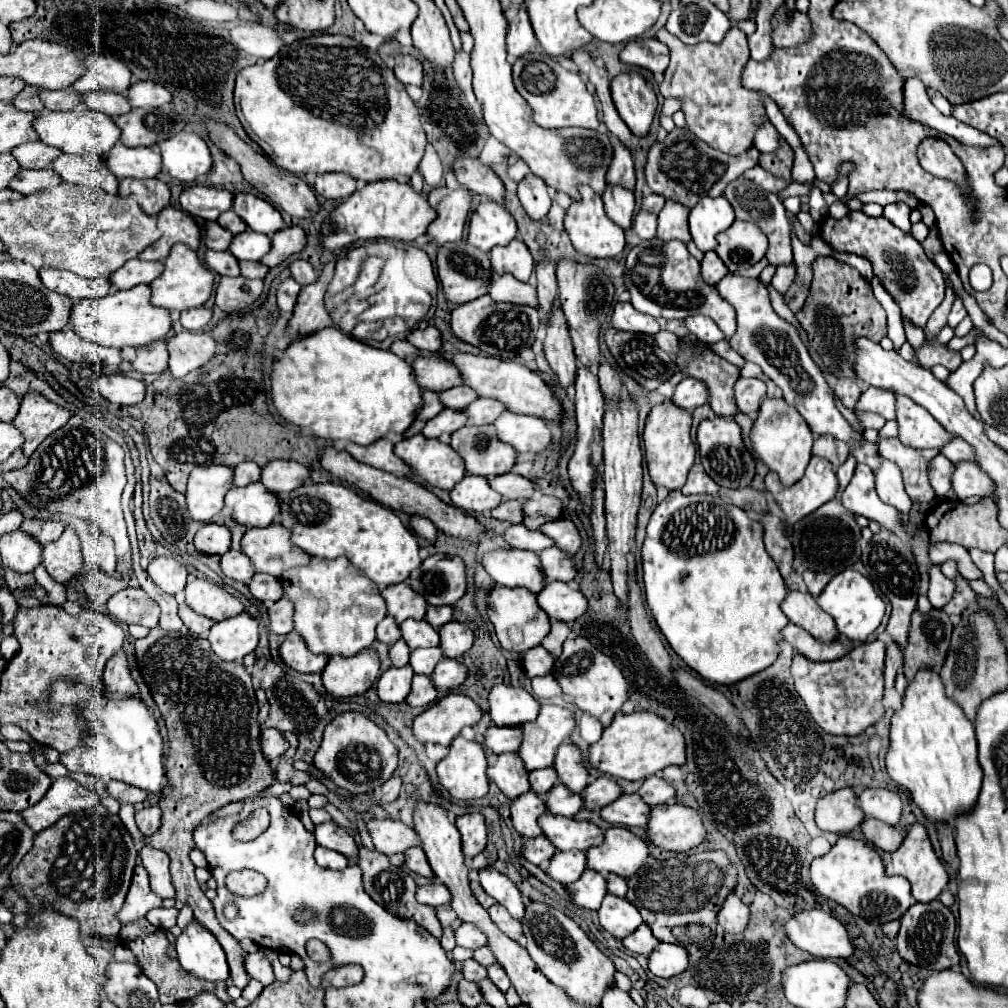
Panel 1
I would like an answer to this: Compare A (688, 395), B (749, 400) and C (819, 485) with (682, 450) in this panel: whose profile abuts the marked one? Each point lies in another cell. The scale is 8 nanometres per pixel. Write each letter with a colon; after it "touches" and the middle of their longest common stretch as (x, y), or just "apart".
A: touches (679, 407)
B: apart
C: apart

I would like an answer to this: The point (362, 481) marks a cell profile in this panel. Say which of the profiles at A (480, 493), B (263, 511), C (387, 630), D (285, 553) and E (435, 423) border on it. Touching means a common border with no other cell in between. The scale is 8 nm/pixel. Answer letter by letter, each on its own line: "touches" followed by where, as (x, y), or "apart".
A: touches (464, 511)
B: apart
C: apart
D: apart
E: apart

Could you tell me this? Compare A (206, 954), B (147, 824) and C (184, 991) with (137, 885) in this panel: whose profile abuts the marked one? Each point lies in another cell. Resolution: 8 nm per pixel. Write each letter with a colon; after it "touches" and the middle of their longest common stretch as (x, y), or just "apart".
A: apart
B: apart
C: touches (134, 922)

